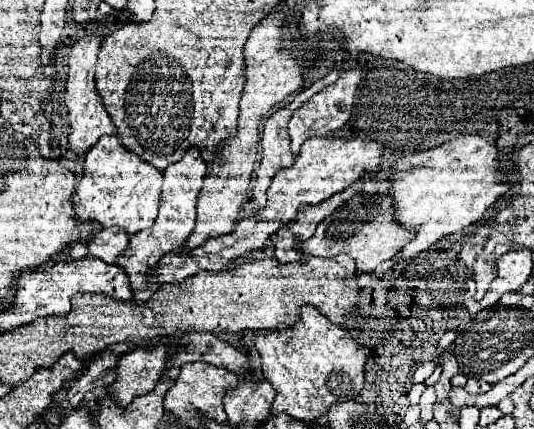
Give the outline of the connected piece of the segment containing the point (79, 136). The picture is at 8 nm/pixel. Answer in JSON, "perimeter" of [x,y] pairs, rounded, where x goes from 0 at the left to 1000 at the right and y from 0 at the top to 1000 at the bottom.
{"perimeter":[[[174,65],[167,84],[140,98],[129,126],[129,182],[125,182],[125,210],[122,210],[122,242],[129,256],[129,289],[133,289],[129,336],[133,336],[133,350],[144,359],[155,359],[159,350],[167,350],[189,317],[219,312],[219,298],[208,270],[200,266],[197,242],[189,238],[189,224],[178,205],[178,145],[182,145],[182,121],[189,112],[189,98],[193,98],[189,70]]]}

